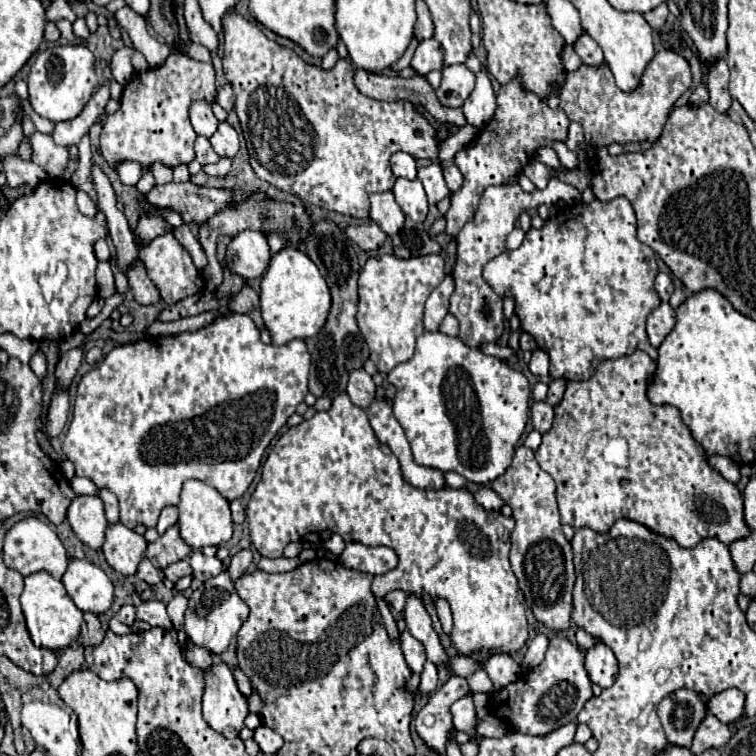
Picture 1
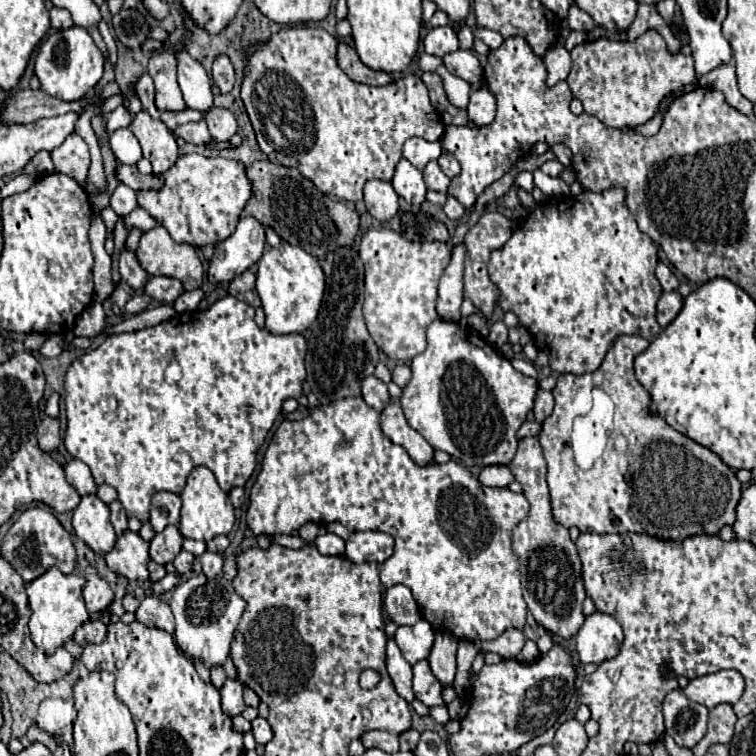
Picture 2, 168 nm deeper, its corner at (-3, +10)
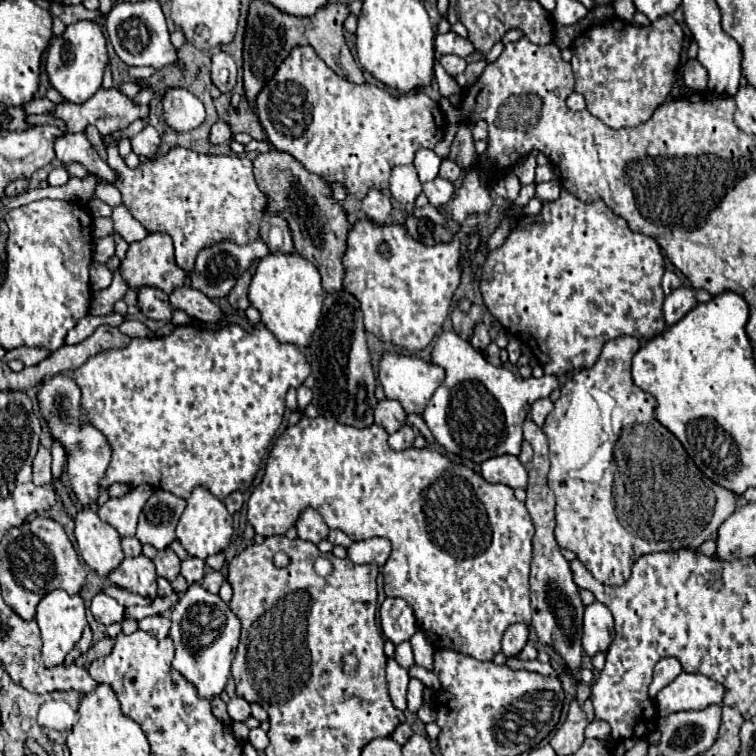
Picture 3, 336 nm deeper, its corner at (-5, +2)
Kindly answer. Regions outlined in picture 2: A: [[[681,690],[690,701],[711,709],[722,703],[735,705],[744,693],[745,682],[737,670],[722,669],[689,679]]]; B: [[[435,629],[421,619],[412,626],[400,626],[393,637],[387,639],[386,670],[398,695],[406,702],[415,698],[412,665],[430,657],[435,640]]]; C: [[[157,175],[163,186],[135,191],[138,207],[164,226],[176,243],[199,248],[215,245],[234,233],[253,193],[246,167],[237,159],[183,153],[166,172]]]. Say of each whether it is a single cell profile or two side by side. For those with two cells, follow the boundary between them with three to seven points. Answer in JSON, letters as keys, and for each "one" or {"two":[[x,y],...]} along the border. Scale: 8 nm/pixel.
{"A":"one","B":{"two":[[393,638],[401,655],[411,665]]},"C":"one"}

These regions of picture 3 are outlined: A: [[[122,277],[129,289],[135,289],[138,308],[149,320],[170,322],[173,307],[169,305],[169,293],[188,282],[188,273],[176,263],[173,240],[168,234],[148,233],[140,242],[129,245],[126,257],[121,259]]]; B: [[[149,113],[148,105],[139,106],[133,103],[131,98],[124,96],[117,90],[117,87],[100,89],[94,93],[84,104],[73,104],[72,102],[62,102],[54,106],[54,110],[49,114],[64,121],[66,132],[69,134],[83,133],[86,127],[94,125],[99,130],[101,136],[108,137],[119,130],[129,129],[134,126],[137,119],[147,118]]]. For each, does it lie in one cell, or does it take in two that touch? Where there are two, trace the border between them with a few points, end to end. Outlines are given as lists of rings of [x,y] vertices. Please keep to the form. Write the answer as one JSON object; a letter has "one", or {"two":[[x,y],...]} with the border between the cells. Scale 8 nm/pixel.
{"A":{"two":[[135,289],[142,285],[152,285],[168,293]]},"B":"one"}

